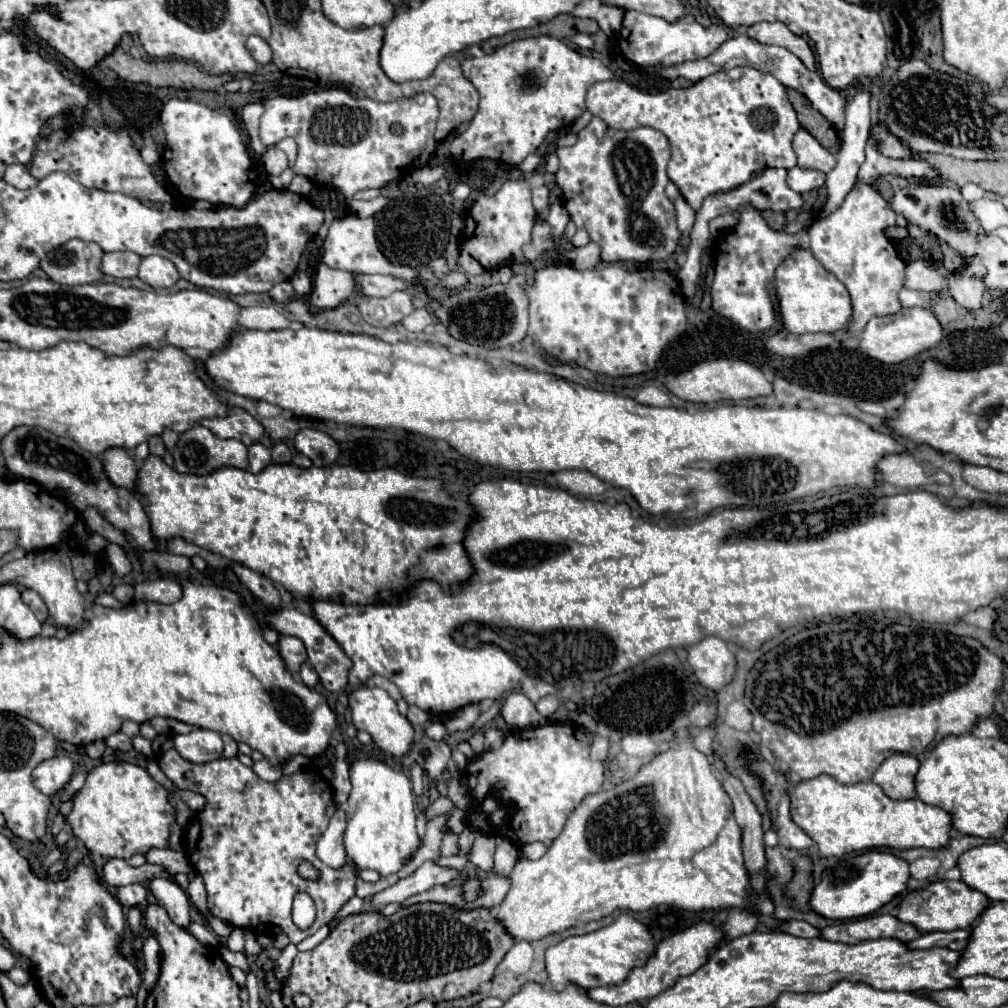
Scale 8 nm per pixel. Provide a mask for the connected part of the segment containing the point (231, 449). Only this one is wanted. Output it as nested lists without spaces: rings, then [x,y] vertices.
[[[195,426],[179,436],[173,448],[175,470],[181,474],[207,476],[217,468],[247,468],[247,446],[239,440],[221,440],[205,426]]]

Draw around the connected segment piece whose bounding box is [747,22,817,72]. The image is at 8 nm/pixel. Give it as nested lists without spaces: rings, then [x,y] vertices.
[[[757,22],[749,28],[749,38],[761,42],[761,44],[775,44],[791,50],[809,70],[817,70],[813,50],[809,42],[797,34],[793,34],[785,24],[781,22]]]

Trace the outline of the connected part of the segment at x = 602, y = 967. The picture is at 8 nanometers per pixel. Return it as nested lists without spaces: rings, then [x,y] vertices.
[[[621,914],[613,924],[585,934],[585,936],[571,936],[563,942],[547,948],[545,953],[545,966],[549,982],[553,990],[565,990],[569,984],[579,988],[597,988],[609,984],[621,984],[633,968],[645,966],[647,960],[655,954],[657,940],[643,926],[629,914]]]

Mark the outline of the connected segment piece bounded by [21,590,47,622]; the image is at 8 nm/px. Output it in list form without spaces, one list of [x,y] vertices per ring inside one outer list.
[[[21,590],[21,598],[23,598],[23,602],[35,612],[35,616],[37,616],[41,622],[47,620],[45,602],[43,602],[43,598],[41,598],[35,590]]]

